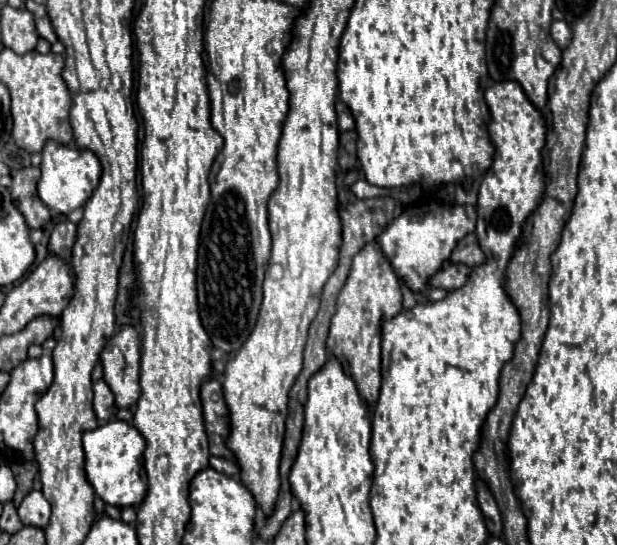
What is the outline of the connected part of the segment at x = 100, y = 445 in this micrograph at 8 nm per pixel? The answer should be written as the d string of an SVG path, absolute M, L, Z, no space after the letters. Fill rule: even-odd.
M112 420L98 426L94 432L84 432L82 442L86 454L86 476L94 492L112 506L132 506L142 502L142 494L146 494L146 470L142 466L146 440L142 434L124 420Z

